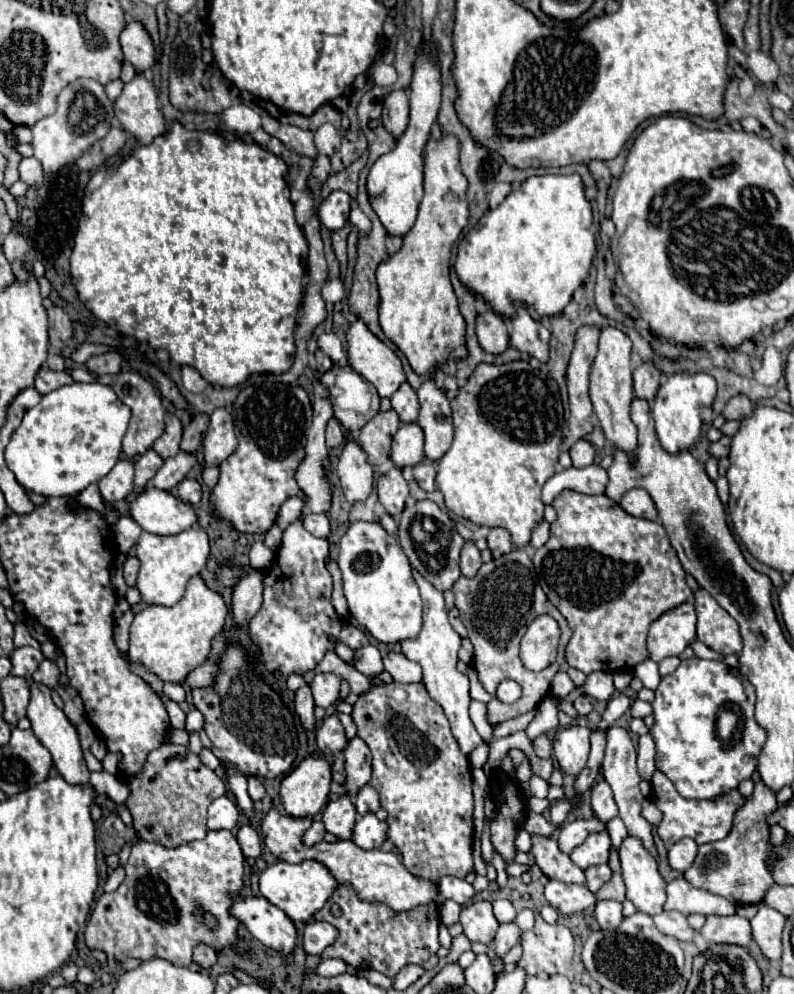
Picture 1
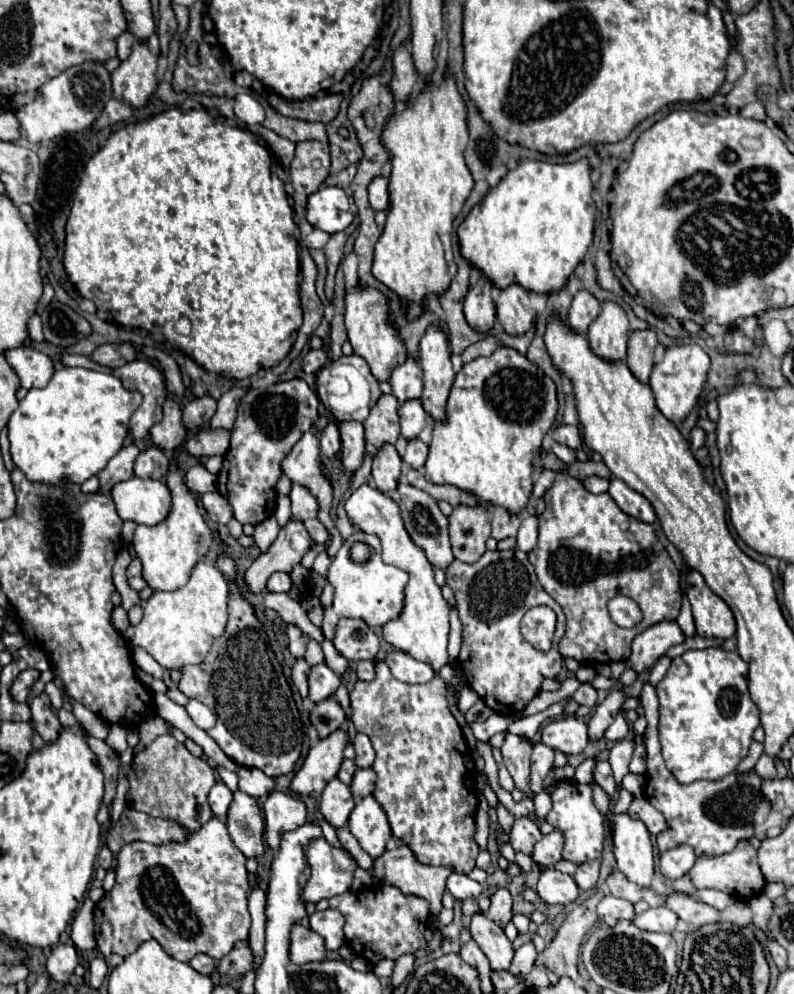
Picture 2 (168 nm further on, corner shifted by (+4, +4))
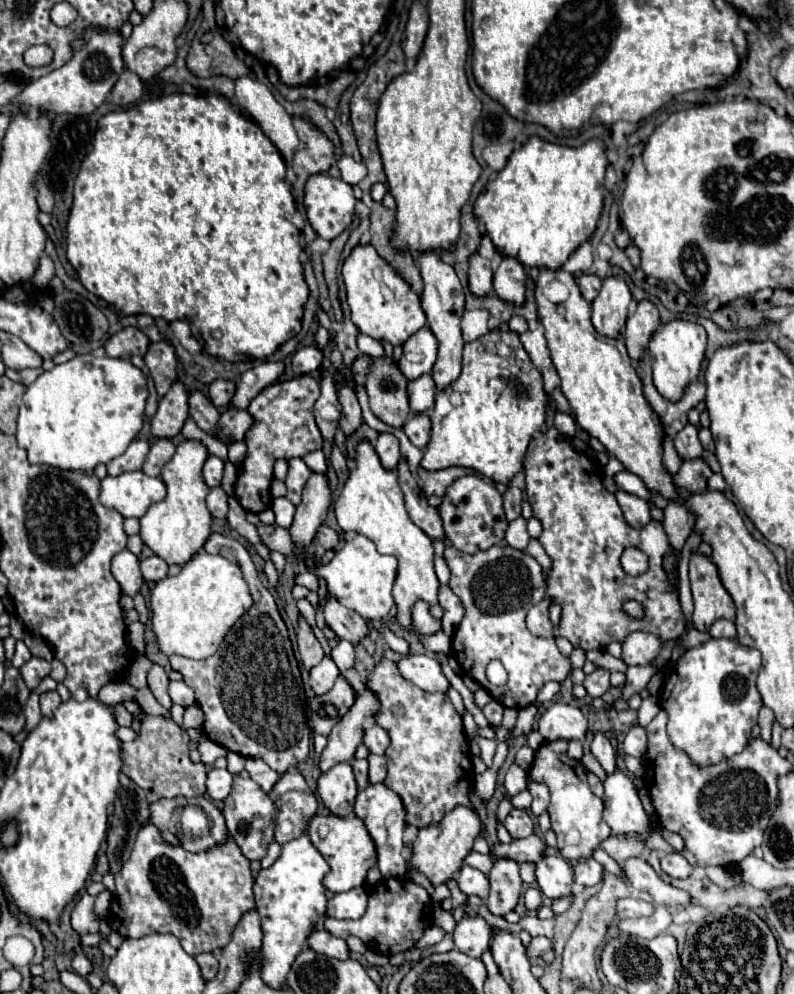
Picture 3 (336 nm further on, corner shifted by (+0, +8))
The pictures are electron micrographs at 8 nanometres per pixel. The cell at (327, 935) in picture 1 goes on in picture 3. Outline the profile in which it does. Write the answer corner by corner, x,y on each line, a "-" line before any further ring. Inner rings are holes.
355,887
347,893
337,893
327,903
327,917
335,919
359,919
367,907
365,887

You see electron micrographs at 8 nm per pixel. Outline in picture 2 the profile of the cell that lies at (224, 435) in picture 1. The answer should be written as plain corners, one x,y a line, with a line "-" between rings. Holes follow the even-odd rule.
231,387
227,393
221,395
219,399
219,405
217,405
217,413
213,415
211,419
211,427
213,429
233,429
233,423
235,423
235,415
237,415
237,405
241,401
241,397
247,393
247,389
243,387

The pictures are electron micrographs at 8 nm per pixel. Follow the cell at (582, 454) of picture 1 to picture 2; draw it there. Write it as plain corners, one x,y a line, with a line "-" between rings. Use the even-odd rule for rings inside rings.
559,425
559,427
553,431
553,435
555,435
555,441
557,441
557,443
575,449
579,461
587,461
587,455
585,455
585,451
581,449
581,435
579,435
579,429
577,429
575,425

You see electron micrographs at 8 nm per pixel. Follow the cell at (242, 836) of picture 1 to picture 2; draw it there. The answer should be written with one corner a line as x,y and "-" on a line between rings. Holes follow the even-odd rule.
239,789
233,793
233,801
227,811
227,829
233,843
245,857
257,859
263,855
265,823
263,823
261,807
255,797

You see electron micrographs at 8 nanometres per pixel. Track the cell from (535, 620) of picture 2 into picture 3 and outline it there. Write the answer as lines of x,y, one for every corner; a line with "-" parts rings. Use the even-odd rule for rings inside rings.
551,427
549,431
537,435
527,449
525,457
525,481
527,481
527,497
533,505
535,517
541,519
543,533
539,537
539,543
543,545
545,553
551,557
551,569
545,577
546,596
541,603
531,607
526,616
528,630
537,637
565,637
573,643
573,647
579,647
583,651
589,649
605,649
609,643
617,641
623,643
629,633
633,631
647,631
655,633
665,641
675,641
685,633
685,617
681,613
679,605
679,589
671,583
671,577
667,569
663,567
665,555
669,555
673,549
669,545
667,533
659,521
653,521
645,525
643,529
633,529
625,517
623,511
615,499
613,493
609,493
601,483
601,469
597,463
589,459
589,455
579,453
571,449
571,445
561,439
559,431
-
625,547
637,547
649,557
649,569
643,575
631,577
623,571
619,559
-
625,599
637,599
645,607
643,619
631,619
621,611
621,603
-
552,601
557,601
563,609
561,625
554,626
549,616
549,606

